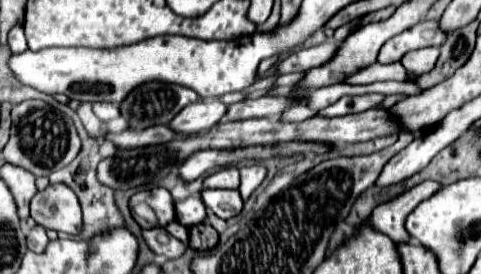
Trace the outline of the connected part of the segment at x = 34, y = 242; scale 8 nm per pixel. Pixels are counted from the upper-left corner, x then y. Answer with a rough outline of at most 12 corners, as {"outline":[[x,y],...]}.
{"outline":[[36,225],[28,233],[28,249],[42,253],[50,239]]}

